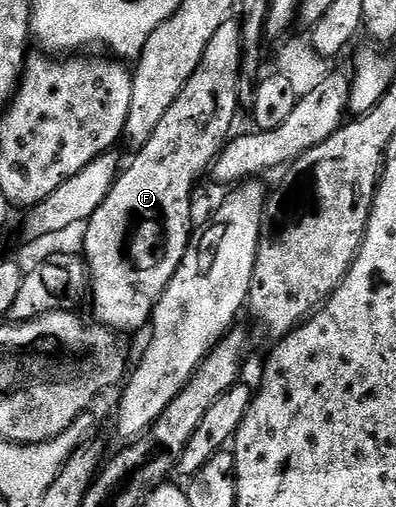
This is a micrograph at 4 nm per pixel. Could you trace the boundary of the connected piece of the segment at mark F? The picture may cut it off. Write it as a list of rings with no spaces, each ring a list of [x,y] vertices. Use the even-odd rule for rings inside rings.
[[[225,20],[213,34],[199,66],[191,78],[187,78],[187,86],[183,86],[171,110],[167,110],[159,126],[155,126],[155,134],[151,134],[151,138],[136,149],[137,157],[129,165],[124,165],[110,192],[84,225],[83,259],[89,269],[91,304],[93,300],[98,308],[96,319],[102,325],[112,325],[112,320],[126,320],[137,328],[144,324],[146,327],[152,321],[155,306],[167,290],[175,270],[179,270],[179,262],[183,262],[185,251],[191,246],[191,233],[194,231],[193,187],[200,182],[204,172],[206,175],[212,169],[217,155],[234,131],[233,119],[239,113],[237,87],[241,74],[242,36],[241,24],[235,20]]]

